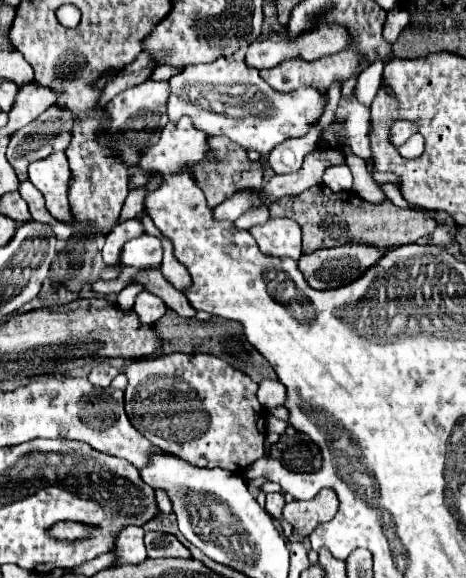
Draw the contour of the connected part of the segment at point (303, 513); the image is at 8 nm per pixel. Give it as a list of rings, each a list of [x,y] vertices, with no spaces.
[[[322,489],[310,501],[292,501],[284,505],[284,519],[303,537],[310,535],[318,523],[330,521],[336,515],[338,501],[332,489]]]

